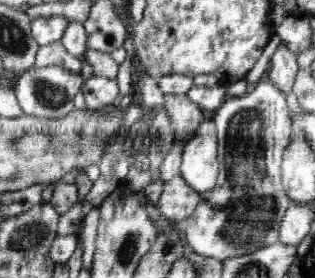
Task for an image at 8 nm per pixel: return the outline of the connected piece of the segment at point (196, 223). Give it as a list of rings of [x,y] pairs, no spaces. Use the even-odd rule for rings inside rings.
[[[266,74],[256,84],[255,87],[256,89],[253,92],[246,93],[244,96],[229,96],[228,99],[224,101],[215,112],[210,114],[217,128],[219,158],[219,177],[216,181],[217,185],[214,186],[214,188],[207,190],[206,192],[200,193],[200,202],[199,205],[195,208],[194,214],[183,221],[186,244],[188,244],[188,246],[190,246],[190,248],[196,252],[196,254],[201,254],[204,257],[218,259],[219,261],[226,261],[227,258],[232,258],[236,255],[240,256],[243,254],[250,254],[259,248],[264,248],[264,246],[278,242],[280,223],[282,222],[282,218],[284,218],[286,209],[292,202],[291,198],[284,190],[281,179],[281,162],[283,159],[283,152],[288,144],[290,144],[293,133],[296,132],[296,128],[291,125],[292,119],[288,113],[288,106],[286,105],[287,94],[282,93],[278,88],[275,88],[275,85],[269,80]]]

